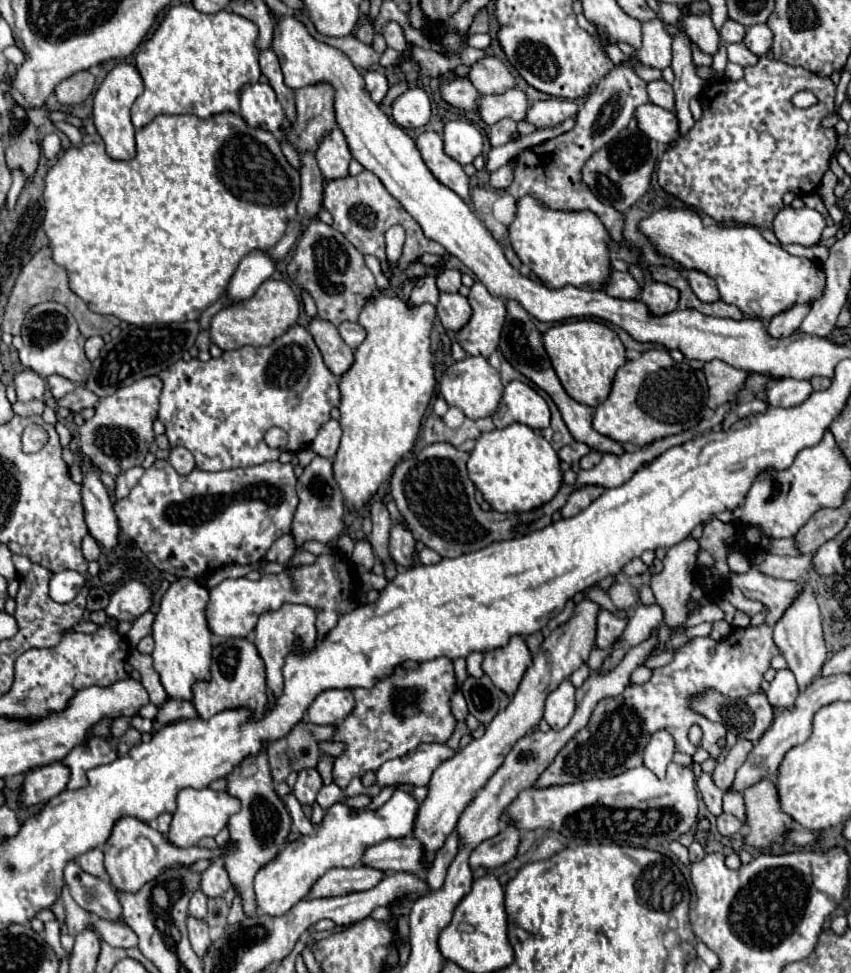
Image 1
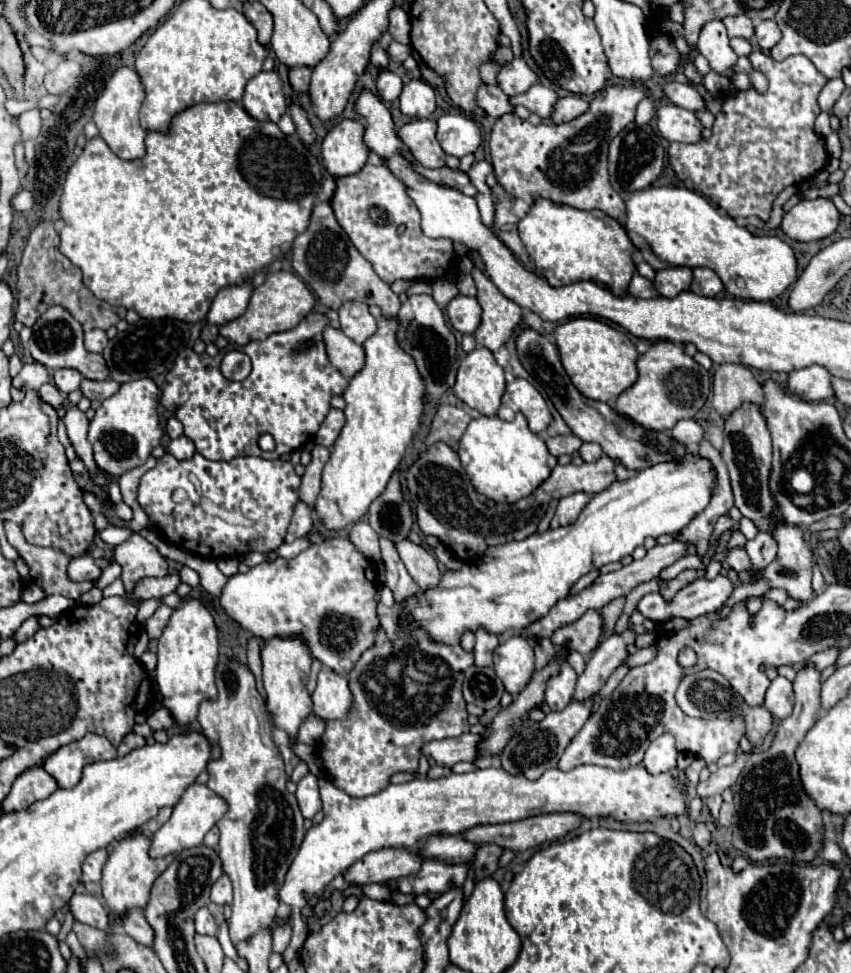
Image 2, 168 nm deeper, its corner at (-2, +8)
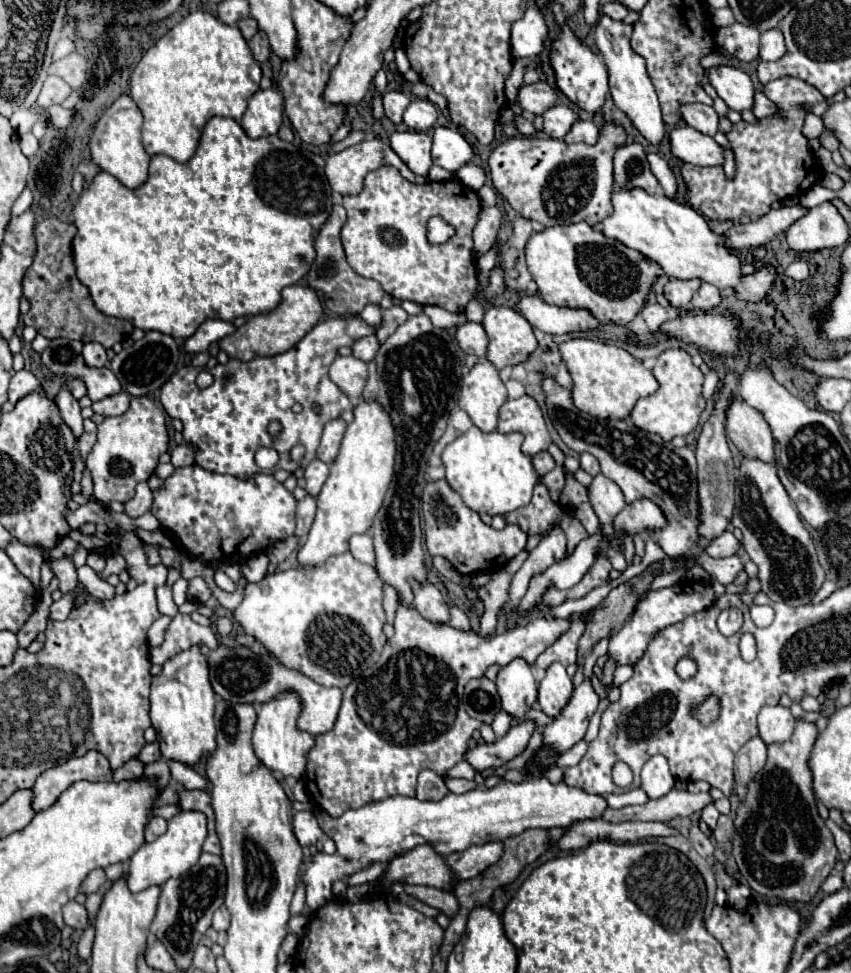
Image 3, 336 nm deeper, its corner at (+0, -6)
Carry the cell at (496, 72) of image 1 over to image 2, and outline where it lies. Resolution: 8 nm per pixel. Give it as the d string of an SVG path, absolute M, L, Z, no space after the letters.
M514 58L498 72L498 84L508 96L524 94L536 82L538 82L538 74L522 58Z

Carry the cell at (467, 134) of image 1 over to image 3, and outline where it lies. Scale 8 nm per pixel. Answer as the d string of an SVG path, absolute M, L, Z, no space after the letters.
M444 126L434 128L432 160L436 166L442 166L448 172L456 172L462 166L466 166L472 158L474 150L458 130Z

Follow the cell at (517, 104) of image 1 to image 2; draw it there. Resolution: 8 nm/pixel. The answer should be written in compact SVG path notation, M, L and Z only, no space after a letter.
M534 84L526 94L514 96L510 100L514 106L524 104L530 112L538 114L540 118L550 118L550 114L554 114L554 102L558 102L558 98L560 96L552 88L542 86L542 84Z

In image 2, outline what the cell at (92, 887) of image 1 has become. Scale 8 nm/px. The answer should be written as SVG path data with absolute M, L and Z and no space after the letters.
M132 910L122 918L122 926L124 930L142 946L150 946L154 944L154 930L152 926L146 922L144 914L140 910Z

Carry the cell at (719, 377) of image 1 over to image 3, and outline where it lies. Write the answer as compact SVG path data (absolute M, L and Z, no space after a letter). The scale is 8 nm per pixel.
M736 396L726 408L726 434L744 456L774 462L774 440L760 410Z

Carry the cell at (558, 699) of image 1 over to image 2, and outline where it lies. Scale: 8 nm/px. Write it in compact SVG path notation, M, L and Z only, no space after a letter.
M564 660L560 664L558 674L550 676L546 680L546 692L544 692L544 700L548 702L548 706L552 710L564 710L572 696L574 696L574 688L576 688L576 672L574 668Z

